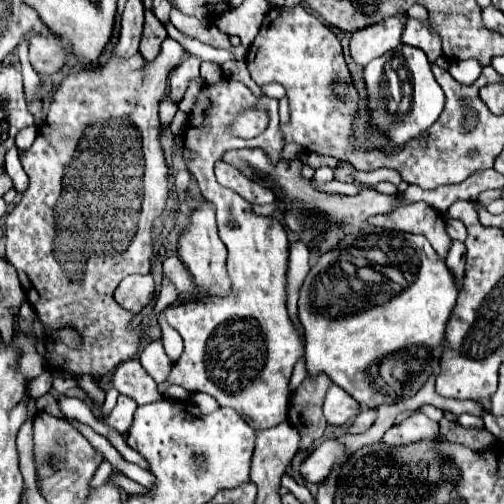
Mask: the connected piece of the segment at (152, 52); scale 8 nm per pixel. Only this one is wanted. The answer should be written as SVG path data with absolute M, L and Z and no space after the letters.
M144 10L144 34L142 34L142 42L140 42L140 54L146 62L152 62L158 52L160 52L160 44L166 38L166 28L158 22L158 18L150 12Z

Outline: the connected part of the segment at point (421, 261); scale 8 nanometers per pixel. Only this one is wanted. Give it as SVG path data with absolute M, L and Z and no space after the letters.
M376 230L374 238L362 236L362 240L370 240L372 246L380 248L386 254L392 266L398 266L398 272L404 278L404 282L400 282L404 290L398 292L396 298L392 298L384 306L374 306L372 310L364 310L364 314L354 314L352 318L324 318L324 314L312 314L312 310L308 310L308 304L314 308L314 304L310 302L310 286L324 266L317 264L311 268L304 284L300 286L298 318L306 338L304 360L308 376L316 378L320 374L326 374L360 406L376 408L389 398L376 392L366 375L370 364L376 364L382 358L396 354L408 346L424 346L428 348L430 358L434 358L438 348L442 348L444 328L450 318L452 306L456 304L458 288L454 276L448 272L446 264L438 258L424 236L394 230Z

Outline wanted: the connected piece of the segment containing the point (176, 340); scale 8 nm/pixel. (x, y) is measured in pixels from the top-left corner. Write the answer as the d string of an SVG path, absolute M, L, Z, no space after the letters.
M160 312L158 314L158 322L160 322L160 328L162 328L162 344L164 344L164 350L166 350L166 354L168 354L168 358L172 360L172 362L176 362L176 358L180 358L180 354L182 354L182 338L180 338L180 334L166 322L166 318L164 318L164 314Z

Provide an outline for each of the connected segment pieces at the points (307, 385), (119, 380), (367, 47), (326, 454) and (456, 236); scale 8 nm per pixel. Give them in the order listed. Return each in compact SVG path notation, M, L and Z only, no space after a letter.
M320 376L316 382L312 378L306 378L296 394L292 394L290 408L288 408L288 422L300 432L302 444L300 448L312 446L316 440L322 438L326 430L324 414L322 414L322 402L326 396L326 390L332 382L328 378Z
M126 360L124 364L120 364L108 384L120 394L134 398L136 404L148 404L162 398L160 392L156 392L156 382L150 374L146 374L138 360Z
M406 14L386 18L382 24L358 30L350 38L350 56L358 66L366 66L370 60L394 50L400 44L400 34L406 24Z
M324 440L302 462L300 474L304 476L304 480L320 484L320 482L324 482L324 478L328 476L328 470L332 470L332 466L336 462L344 462L344 450L340 450L340 442Z
M447 211L442 214L446 218L446 232L452 240L460 240L464 242L466 240L466 230L464 230L464 224L460 224L458 220L452 220L448 216Z

